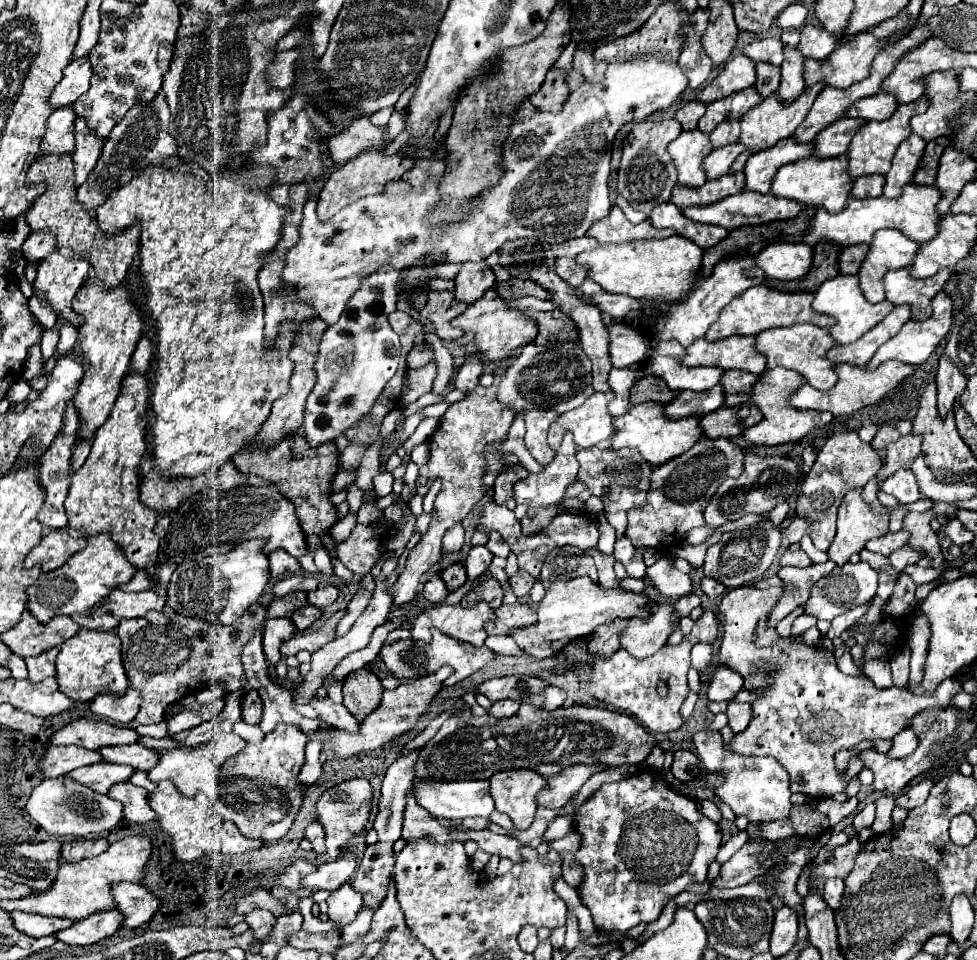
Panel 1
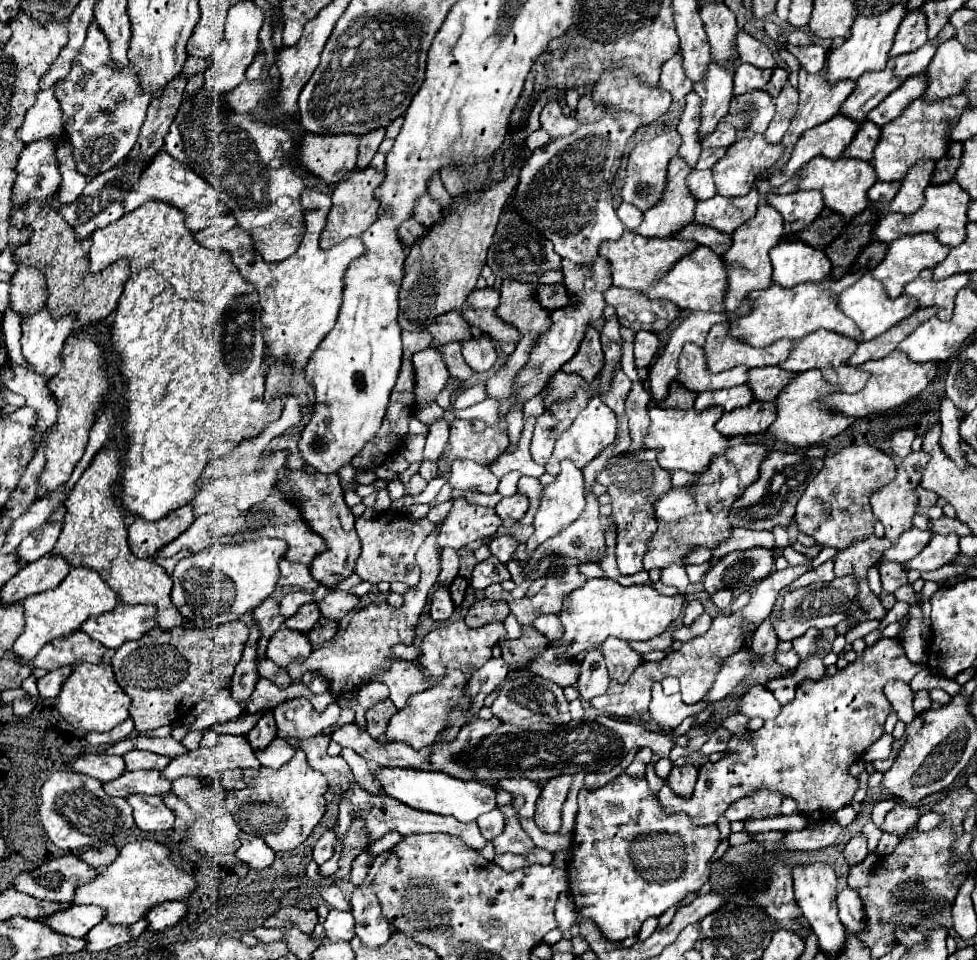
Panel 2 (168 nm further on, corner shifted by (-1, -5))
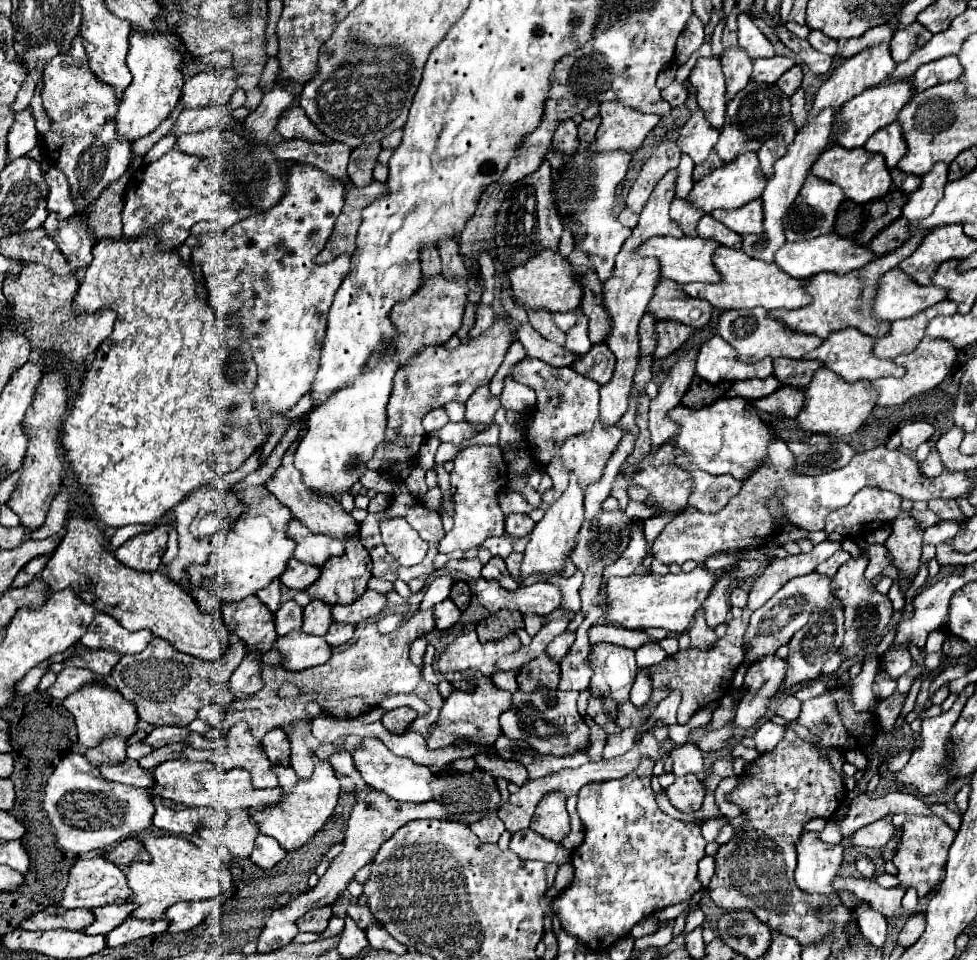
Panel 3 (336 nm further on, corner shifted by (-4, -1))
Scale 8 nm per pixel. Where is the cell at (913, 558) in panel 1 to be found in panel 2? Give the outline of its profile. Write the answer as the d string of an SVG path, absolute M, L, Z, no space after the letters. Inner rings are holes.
M933 535L929 545L925 545L925 549L913 557L907 563L901 563L901 567L905 571L933 571L943 567L945 563L951 563L955 557L959 555L959 537L957 535Z

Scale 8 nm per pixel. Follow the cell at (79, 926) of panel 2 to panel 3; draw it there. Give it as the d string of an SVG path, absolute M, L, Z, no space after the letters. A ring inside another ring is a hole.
M130 903L98 907L98 909L94 909L96 921L92 925L88 925L84 929L84 933L88 933L88 935L98 935L98 933L108 935L112 929L116 929L116 925L122 925L130 917L132 909L136 909L136 905L130 905Z

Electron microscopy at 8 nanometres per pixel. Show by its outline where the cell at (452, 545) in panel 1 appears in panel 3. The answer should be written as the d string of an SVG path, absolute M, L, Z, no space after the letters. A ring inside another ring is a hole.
M442 575L438 579L434 579L424 595L424 601L420 603L420 609L432 609L434 605L438 605L440 601L446 601L450 595L450 587L452 587L452 579L448 575Z

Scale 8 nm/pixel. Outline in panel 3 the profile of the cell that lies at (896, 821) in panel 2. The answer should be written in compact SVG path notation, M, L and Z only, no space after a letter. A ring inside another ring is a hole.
M880 819L858 829L852 835L850 845L852 847L884 847L892 839L892 835L894 835L894 825Z

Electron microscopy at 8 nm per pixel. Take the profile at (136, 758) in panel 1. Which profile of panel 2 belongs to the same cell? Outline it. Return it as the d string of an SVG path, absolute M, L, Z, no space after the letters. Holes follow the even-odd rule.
M129 751L123 755L125 759L125 771L137 771L137 769L165 769L167 763L171 761L169 757L163 757L163 755L155 755L155 753L149 753L149 751Z

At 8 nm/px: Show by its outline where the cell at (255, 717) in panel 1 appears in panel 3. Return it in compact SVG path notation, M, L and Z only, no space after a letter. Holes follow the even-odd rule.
M272 729L270 733L266 733L266 737L262 739L262 747L268 753L268 759L272 763L278 765L290 765L290 757L288 757L288 735L282 729Z

